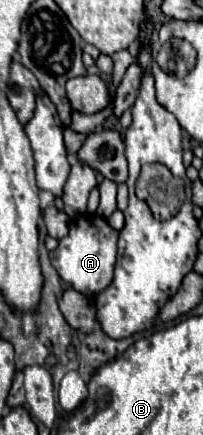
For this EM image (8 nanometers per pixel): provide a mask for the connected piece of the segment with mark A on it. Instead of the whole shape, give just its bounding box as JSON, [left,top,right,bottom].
[50,214,118,298]

